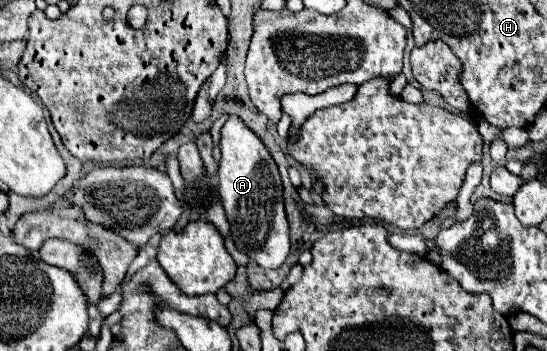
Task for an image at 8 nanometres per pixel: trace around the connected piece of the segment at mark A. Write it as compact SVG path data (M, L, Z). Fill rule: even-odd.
M229 116L221 128L219 198L231 224L235 246L263 268L279 268L289 254L289 226L283 208L283 186L277 164L261 138L245 122Z

